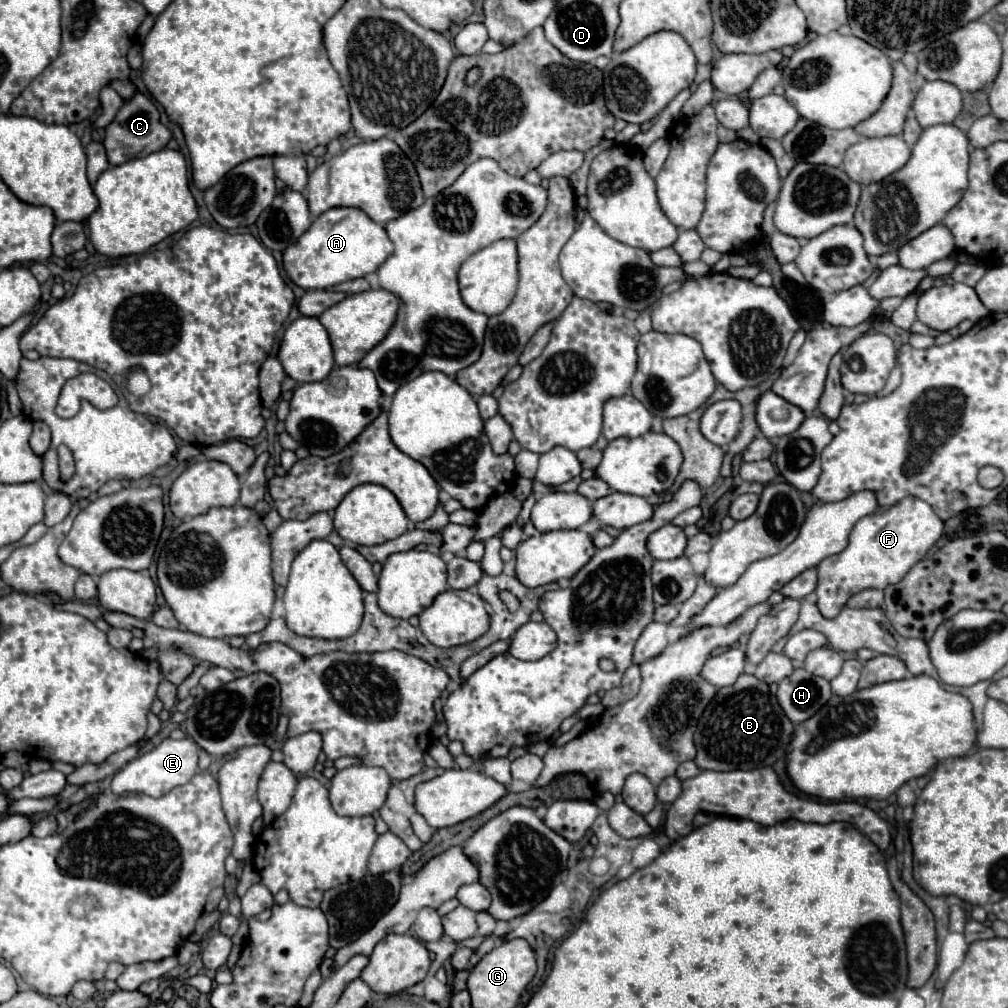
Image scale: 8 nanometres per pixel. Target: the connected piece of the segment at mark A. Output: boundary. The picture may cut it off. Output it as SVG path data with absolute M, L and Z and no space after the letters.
M328 209L316 217L310 229L282 253L282 265L292 283L302 289L330 289L338 283L374 273L394 251L382 225L374 223L364 211Z

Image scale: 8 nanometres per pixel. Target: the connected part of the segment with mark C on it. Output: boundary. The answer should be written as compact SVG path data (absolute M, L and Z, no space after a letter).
M136 95L128 103L124 103L114 117L114 121L106 127L106 137L104 137L104 147L108 155L110 165L120 165L130 159L140 159L144 155L150 155L154 151L160 151L168 141L172 133L160 123L160 113L156 105L146 97L146 95Z

